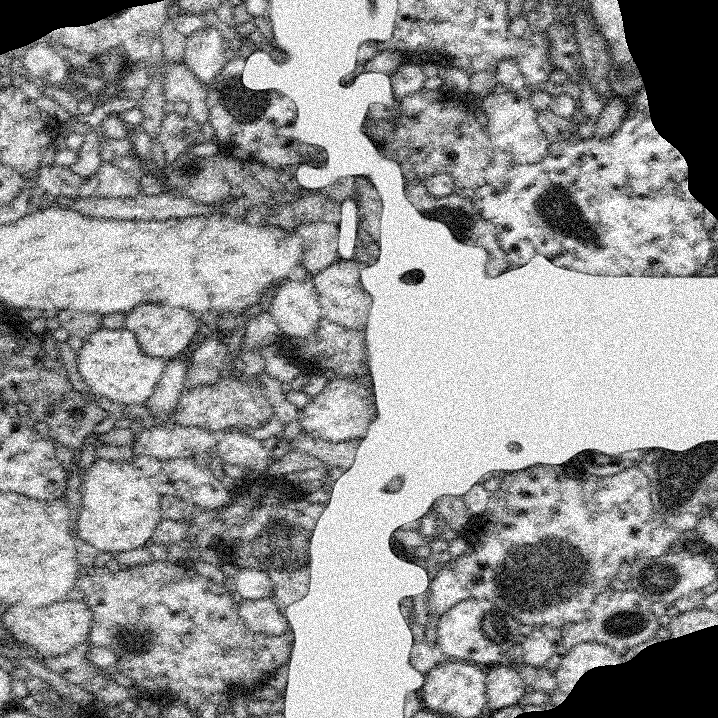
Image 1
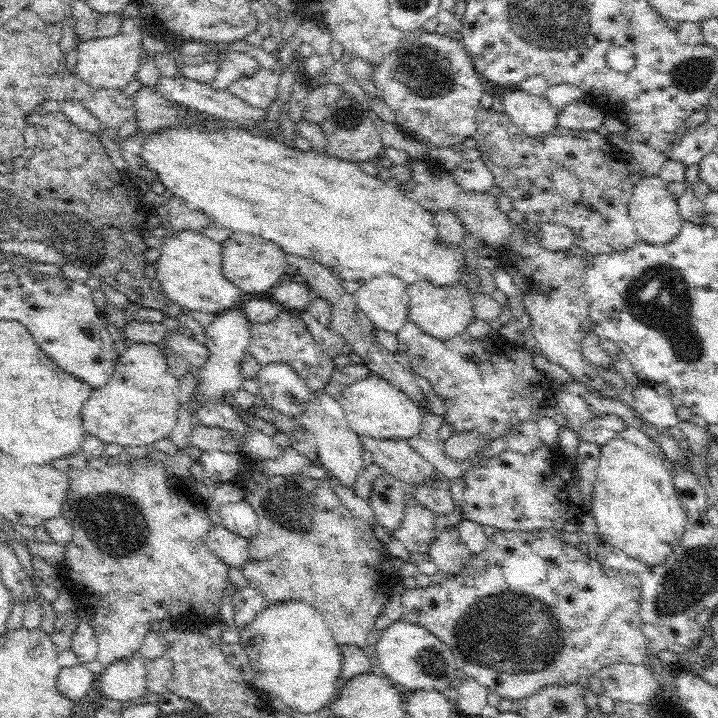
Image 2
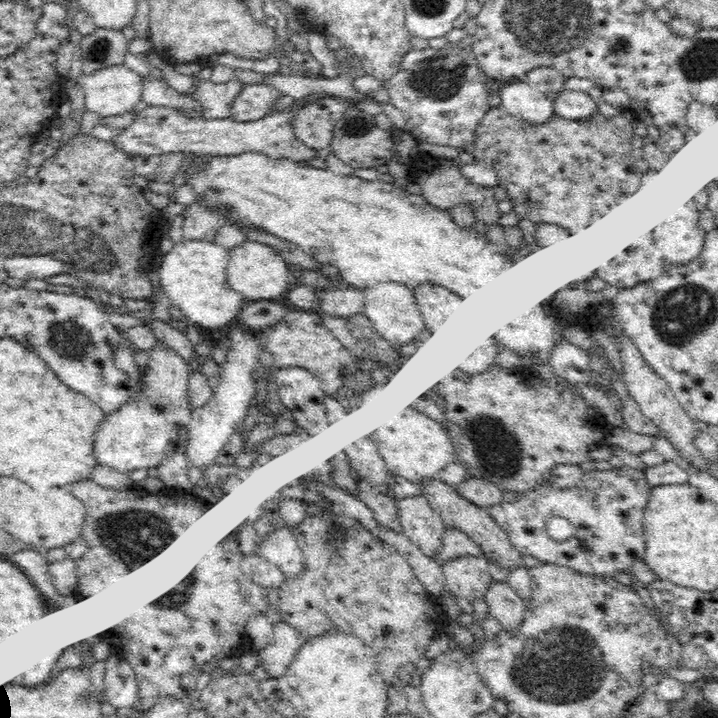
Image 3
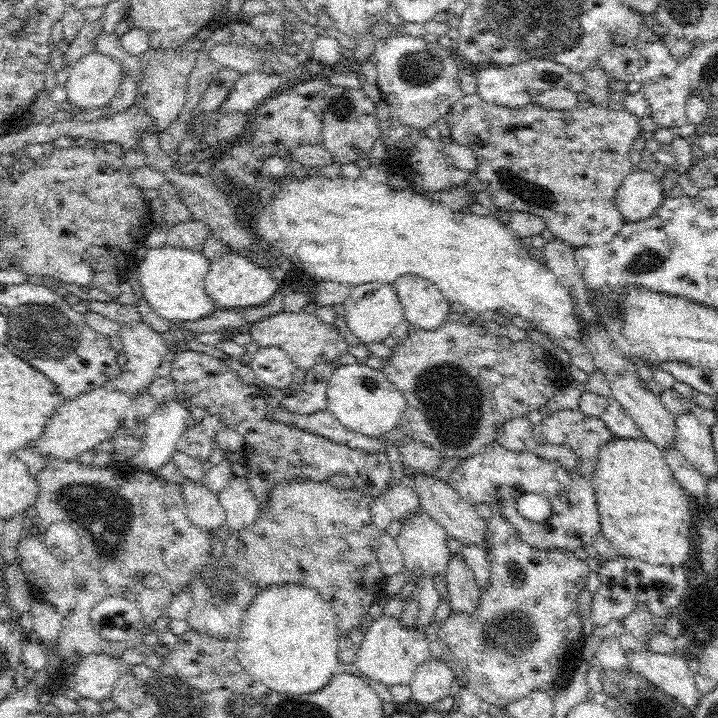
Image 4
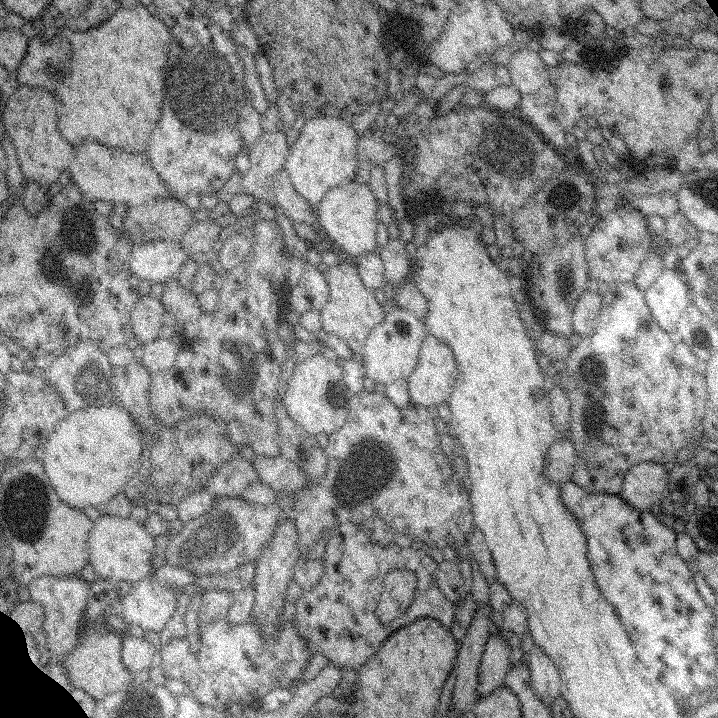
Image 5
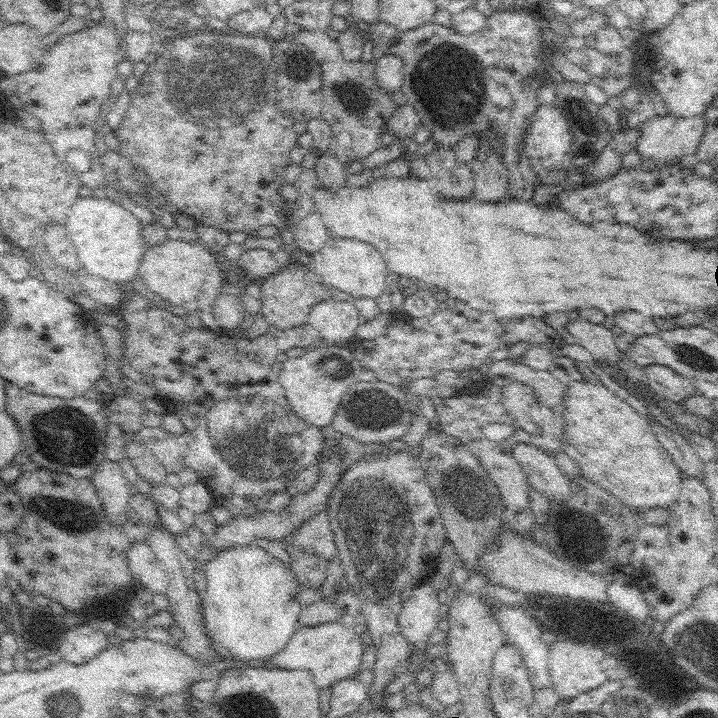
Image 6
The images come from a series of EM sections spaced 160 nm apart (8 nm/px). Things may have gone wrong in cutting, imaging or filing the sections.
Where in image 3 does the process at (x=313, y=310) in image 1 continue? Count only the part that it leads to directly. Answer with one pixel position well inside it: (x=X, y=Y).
(x=392, y=309)

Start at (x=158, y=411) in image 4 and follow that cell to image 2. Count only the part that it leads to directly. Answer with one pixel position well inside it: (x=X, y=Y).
(x=228, y=338)

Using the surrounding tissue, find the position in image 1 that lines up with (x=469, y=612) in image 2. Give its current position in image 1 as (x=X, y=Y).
(x=499, y=571)

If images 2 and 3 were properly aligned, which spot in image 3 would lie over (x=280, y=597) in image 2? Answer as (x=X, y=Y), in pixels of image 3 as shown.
(x=329, y=640)

